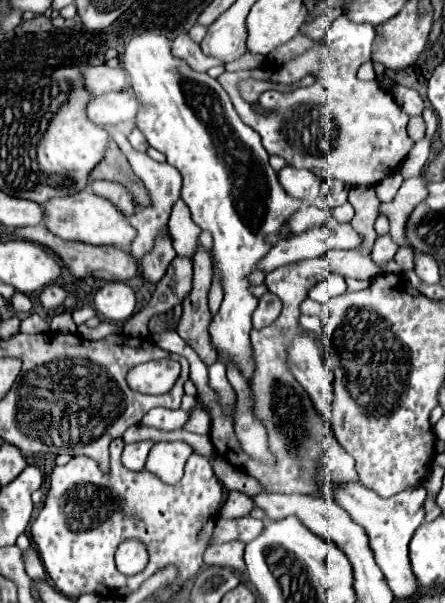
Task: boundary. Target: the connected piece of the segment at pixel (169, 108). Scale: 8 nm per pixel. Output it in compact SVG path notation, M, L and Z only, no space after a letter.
M156 31L134 33L132 39L126 43L126 51L124 51L122 61L124 61L126 71L130 73L132 89L134 89L136 99L140 99L140 103L144 103L144 107L146 107L146 109L144 109L144 115L140 115L136 127L144 133L148 145L154 147L154 149L158 149L158 151L162 151L162 153L166 155L166 163L170 163L172 167L176 167L176 169L180 171L180 175L182 175L182 199L186 201L186 205L188 205L188 209L190 209L190 213L192 213L192 221L194 221L200 229L206 229L206 231L212 235L212 259L214 259L214 265L218 267L220 285L222 285L222 289L224 289L224 301L222 301L222 305L220 305L220 311L218 311L218 315L216 315L216 317L212 319L212 323L210 323L210 337L212 337L212 343L214 343L216 351L224 351L224 353L238 365L238 369L242 371L244 377L250 377L250 375L252 375L252 369L254 369L254 365L252 365L252 349L250 349L250 331L252 331L252 313L254 313L254 309L258 307L258 299L256 299L256 297L252 295L252 291L250 291L250 279L248 279L248 277L250 277L250 273L254 273L254 271L258 269L258 263L260 263L260 261L268 255L268 251L272 249L272 243L268 241L268 237L270 237L270 235L282 235L282 233L288 229L290 219L294 217L294 213L298 213L298 211L306 205L306 201L296 199L296 197L288 195L288 193L282 189L282 185L280 185L280 181L278 181L278 173L276 173L276 171L270 167L270 163L268 163L268 151L264 149L260 135L258 135L252 127L248 127L246 123L242 123L242 119L238 117L236 109L232 107L232 101L230 101L228 93L222 89L222 85L220 85L216 79L212 79L208 73L194 71L184 59L172 55L172 51L170 51L170 39L168 39L168 37L164 37L164 35L156 33Z

